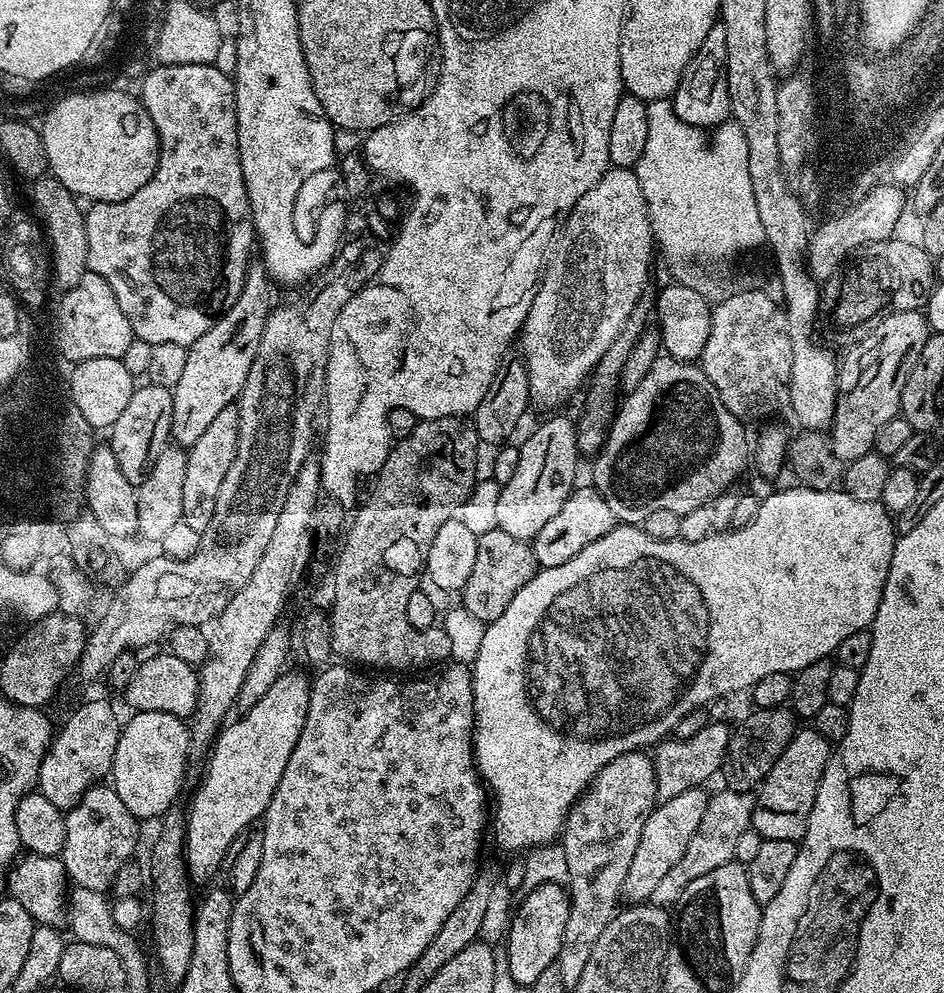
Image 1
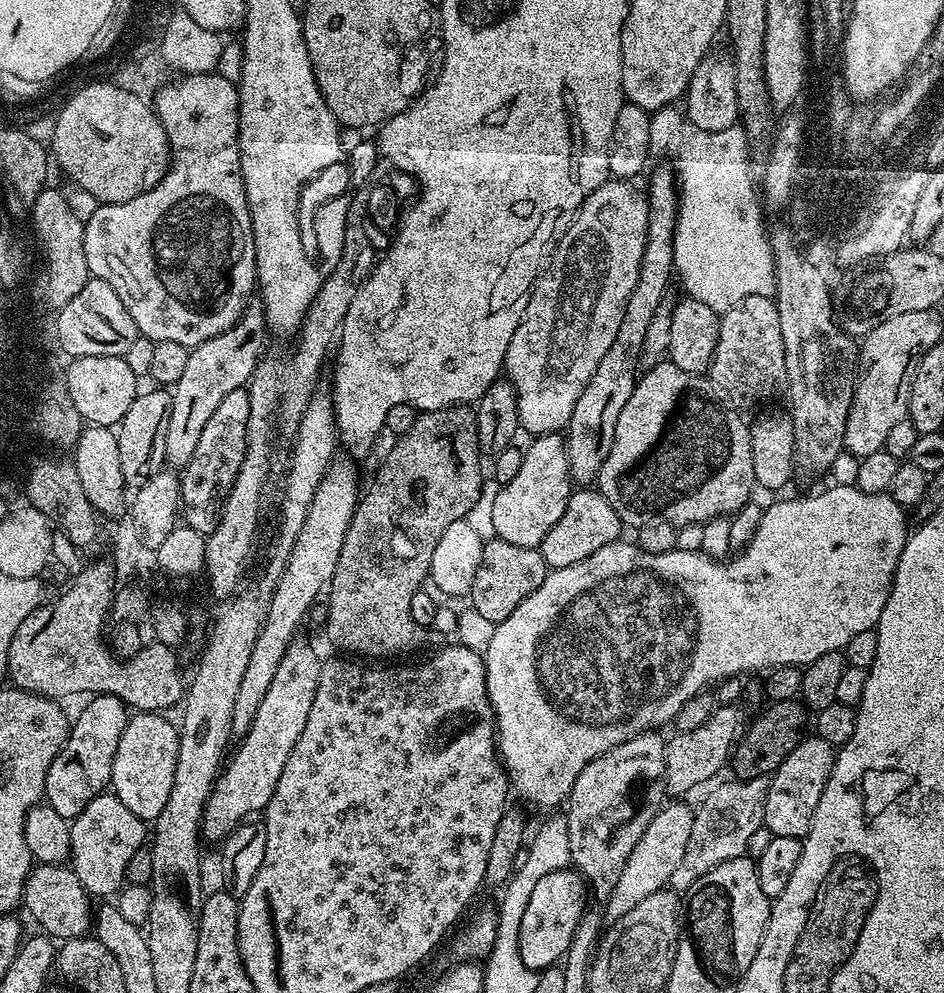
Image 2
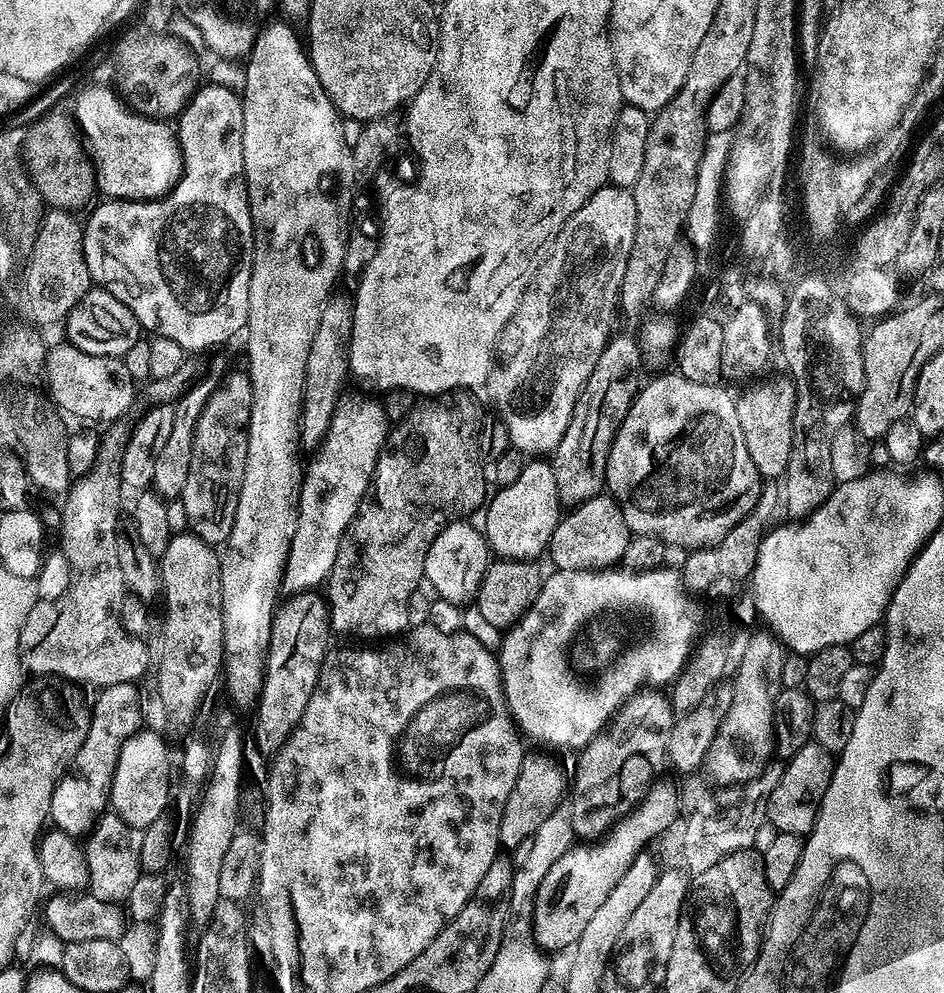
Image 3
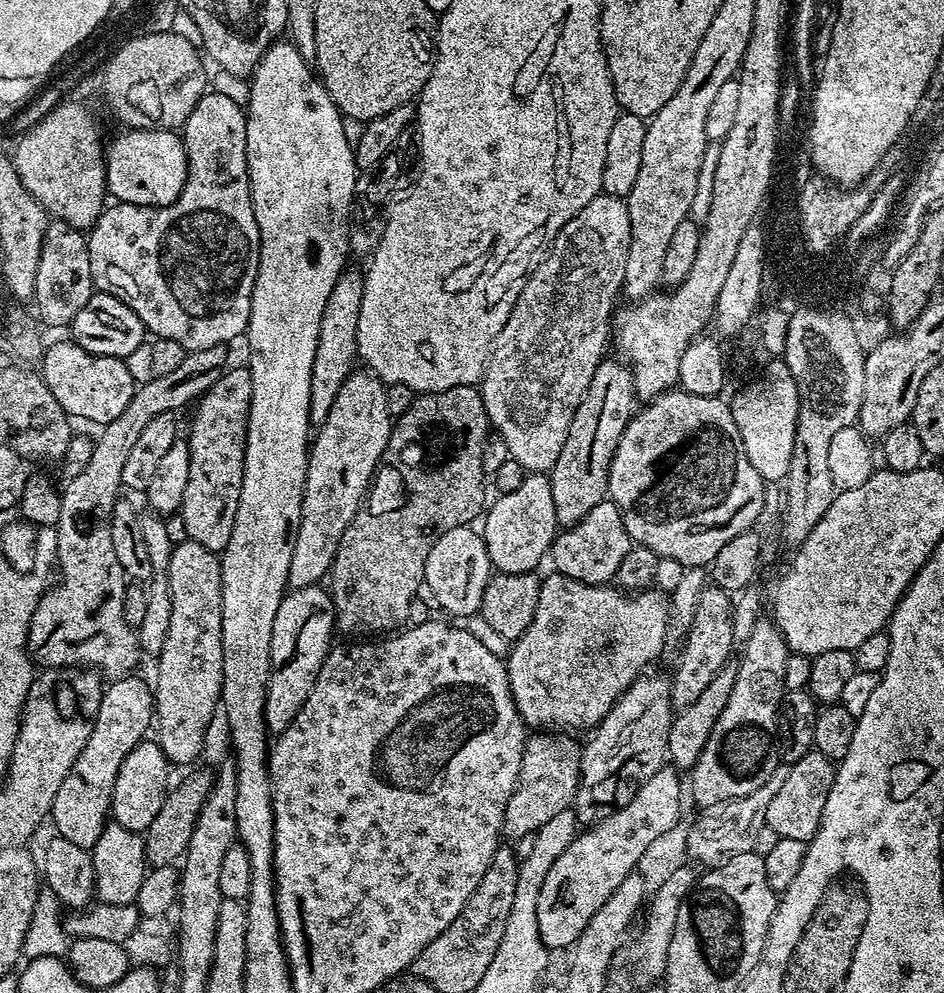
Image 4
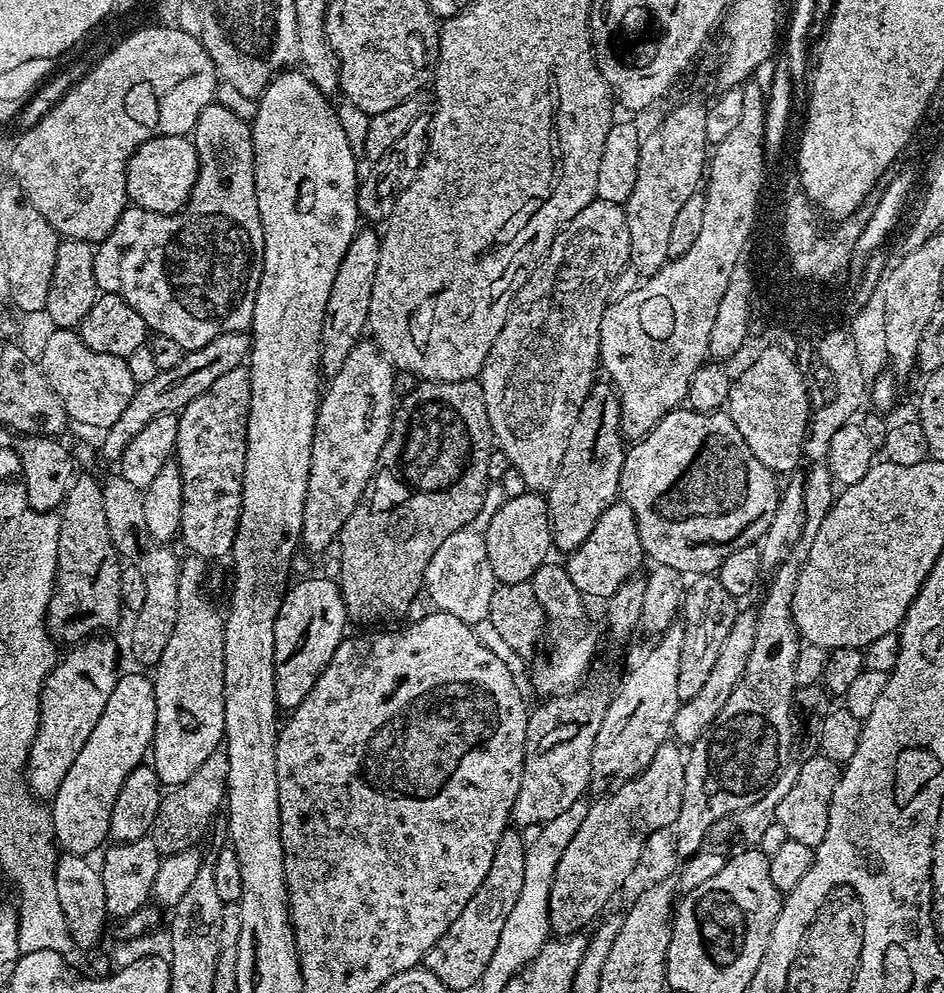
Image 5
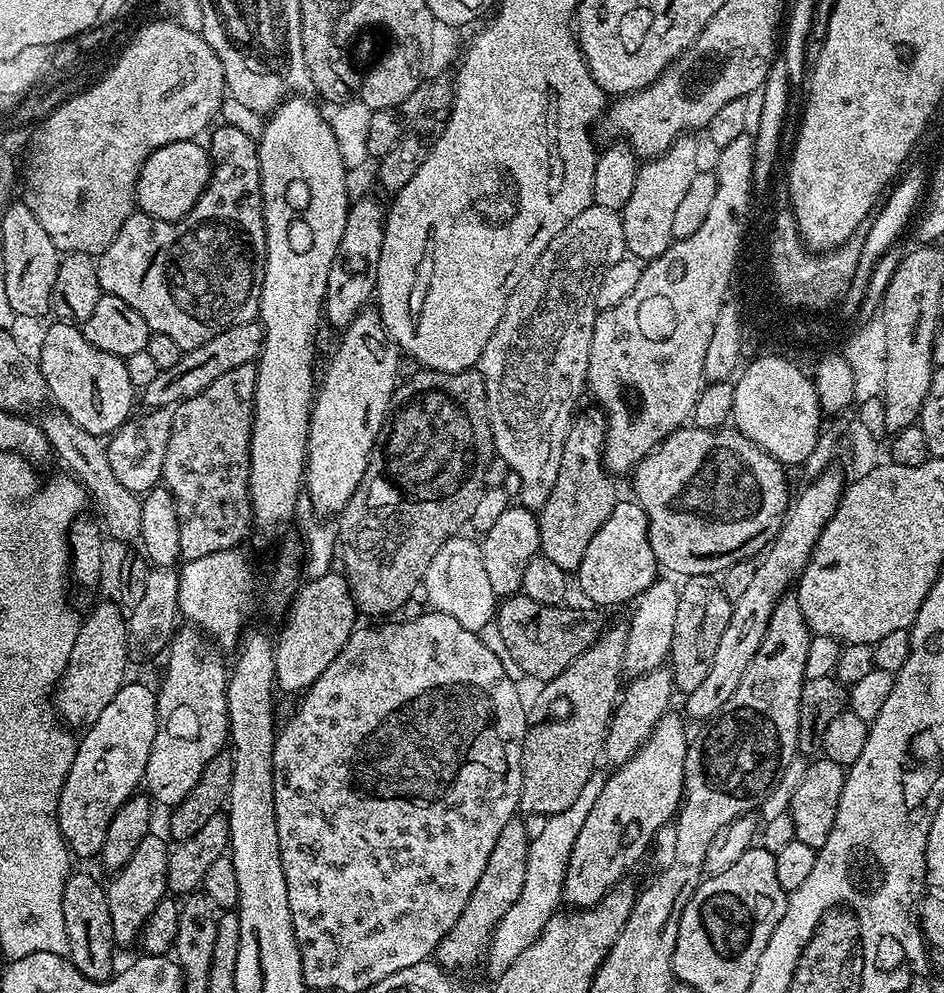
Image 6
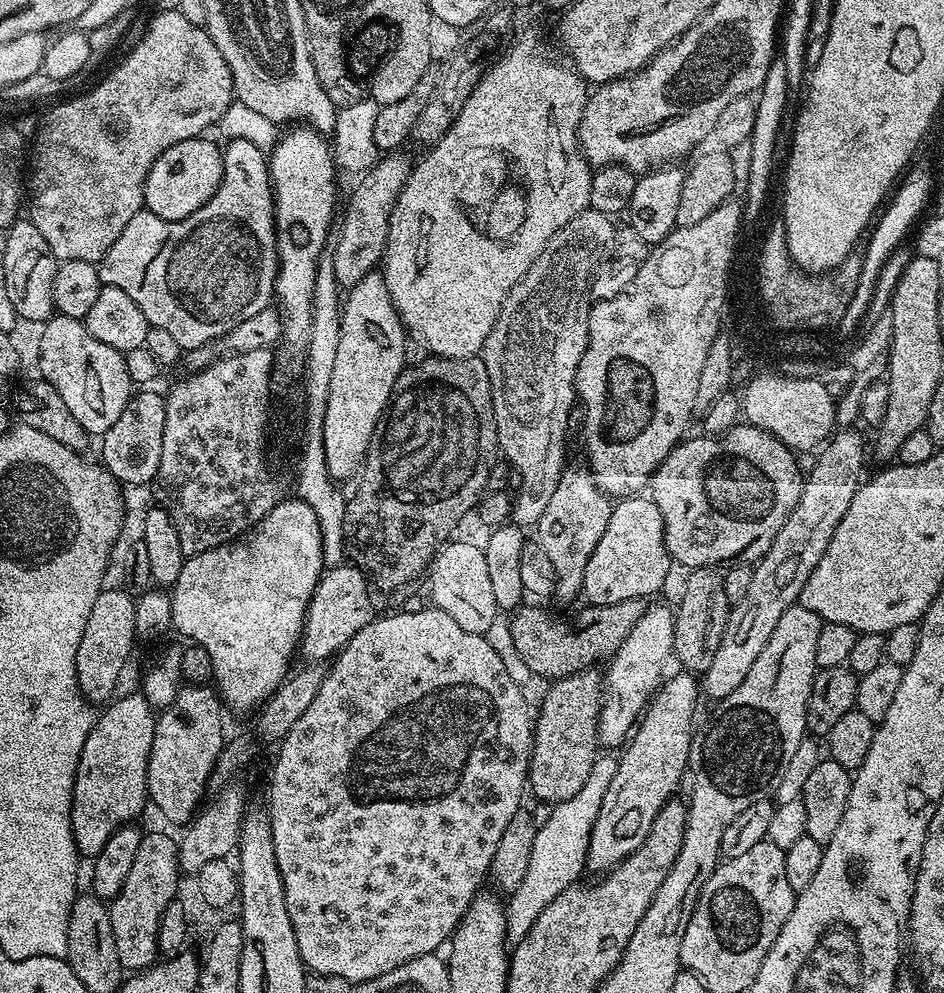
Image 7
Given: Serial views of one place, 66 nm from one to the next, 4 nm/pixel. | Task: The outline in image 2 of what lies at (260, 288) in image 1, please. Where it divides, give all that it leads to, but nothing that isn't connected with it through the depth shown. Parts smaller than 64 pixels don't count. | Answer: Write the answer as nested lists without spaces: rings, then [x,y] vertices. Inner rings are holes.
[[[259,302],[249,303],[238,322],[222,334],[202,342],[188,353],[186,371],[171,389],[170,427],[166,429],[166,454],[164,463],[169,469],[182,470],[194,458],[198,438],[202,438],[202,429],[214,409],[230,394],[230,390],[245,387],[252,378],[256,363],[262,359],[266,337],[264,305]]]

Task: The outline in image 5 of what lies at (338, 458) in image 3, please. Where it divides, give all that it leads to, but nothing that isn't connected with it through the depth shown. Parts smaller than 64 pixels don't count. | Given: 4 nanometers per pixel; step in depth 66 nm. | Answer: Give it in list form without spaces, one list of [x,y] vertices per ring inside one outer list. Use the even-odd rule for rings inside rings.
[[[361,338],[350,350],[338,374],[327,381],[316,412],[314,446],[310,458],[310,478],[304,507],[303,547],[324,552],[333,547],[346,518],[364,497],[366,486],[376,471],[378,454],[386,446],[398,403],[393,364],[372,338]]]

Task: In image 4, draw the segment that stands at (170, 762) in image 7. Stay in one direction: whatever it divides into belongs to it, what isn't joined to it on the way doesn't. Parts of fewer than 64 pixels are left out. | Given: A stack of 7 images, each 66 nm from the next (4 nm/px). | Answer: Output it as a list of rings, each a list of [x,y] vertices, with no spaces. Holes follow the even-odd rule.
[[[184,538],[173,547],[168,567],[170,586],[170,630],[164,639],[156,664],[154,680],[154,732],[164,757],[173,765],[188,764],[204,748],[204,735],[212,715],[218,712],[222,674],[222,570],[217,553],[206,550],[202,542]]]

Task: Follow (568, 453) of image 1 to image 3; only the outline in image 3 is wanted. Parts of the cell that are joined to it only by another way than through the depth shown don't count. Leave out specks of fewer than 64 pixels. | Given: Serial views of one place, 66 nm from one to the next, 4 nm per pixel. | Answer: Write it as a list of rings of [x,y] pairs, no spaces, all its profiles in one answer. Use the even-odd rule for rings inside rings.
[[[544,458],[527,461],[522,474],[505,488],[497,487],[486,504],[486,524],[482,531],[488,547],[497,557],[535,561],[543,557],[562,515],[562,501],[555,467]]]

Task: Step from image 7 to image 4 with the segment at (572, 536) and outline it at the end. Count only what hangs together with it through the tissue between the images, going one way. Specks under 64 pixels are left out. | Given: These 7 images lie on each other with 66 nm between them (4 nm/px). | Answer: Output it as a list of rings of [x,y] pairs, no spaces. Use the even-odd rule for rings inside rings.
[[[605,358],[600,361],[598,370],[594,370],[594,378],[590,378],[590,386],[582,402],[578,402],[574,422],[570,422],[562,454],[558,454],[558,462],[550,473],[557,525],[576,524],[608,496],[610,462],[638,408],[631,367],[620,360]]]

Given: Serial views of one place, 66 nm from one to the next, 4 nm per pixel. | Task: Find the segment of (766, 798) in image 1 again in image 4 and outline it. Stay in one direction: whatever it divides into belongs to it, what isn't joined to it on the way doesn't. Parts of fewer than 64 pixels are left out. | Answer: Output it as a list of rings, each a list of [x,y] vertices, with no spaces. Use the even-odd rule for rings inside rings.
[[[809,750],[798,762],[788,765],[786,782],[782,782],[778,794],[766,806],[765,825],[779,834],[780,838],[798,838],[810,841],[818,834],[822,822],[822,810],[826,810],[826,798],[830,798],[830,786],[834,786],[836,764],[826,754]]]

